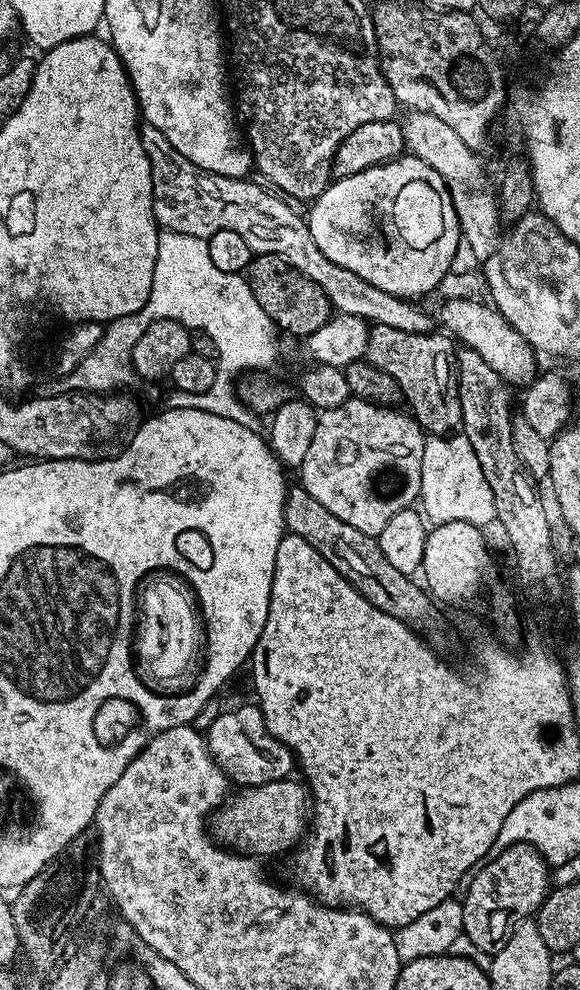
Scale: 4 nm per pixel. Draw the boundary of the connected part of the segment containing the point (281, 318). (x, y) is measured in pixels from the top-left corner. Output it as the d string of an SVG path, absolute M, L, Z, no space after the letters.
M253 255L246 269L246 279L250 290L254 290L258 306L266 310L281 333L289 332L292 336L307 338L333 316L332 303L328 301L324 291L310 282L310 278L290 267L281 256Z

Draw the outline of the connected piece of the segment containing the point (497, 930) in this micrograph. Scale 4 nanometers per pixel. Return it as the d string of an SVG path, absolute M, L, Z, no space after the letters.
M516 844L502 850L494 861L483 866L474 877L469 888L462 895L462 926L480 954L495 954L508 940L509 934L518 922L535 917L540 911L540 903L548 897L550 891L550 865L529 844Z

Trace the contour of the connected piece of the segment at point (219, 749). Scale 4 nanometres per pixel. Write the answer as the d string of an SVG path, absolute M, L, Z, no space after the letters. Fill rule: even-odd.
M255 703L232 708L229 712L221 711L206 731L206 739L214 762L233 785L253 788L266 782L286 780L293 775L293 752L270 734L262 710Z

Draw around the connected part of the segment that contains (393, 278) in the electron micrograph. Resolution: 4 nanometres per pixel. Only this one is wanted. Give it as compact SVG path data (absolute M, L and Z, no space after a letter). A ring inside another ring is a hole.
M401 154L386 164L362 170L362 174L333 179L324 192L311 201L309 208L312 209L306 212L308 229L318 250L322 250L330 262L342 266L342 270L350 270L386 294L417 298L427 292L435 293L443 276L453 271L452 256L462 237L458 214L446 182L438 170L426 166L422 158Z

